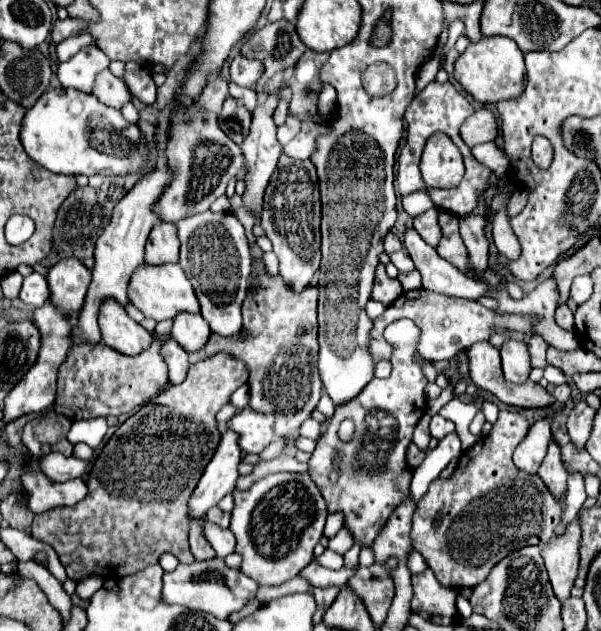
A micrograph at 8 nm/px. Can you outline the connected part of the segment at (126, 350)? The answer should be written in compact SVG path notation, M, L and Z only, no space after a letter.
M105 300L105 308L101 308L99 316L99 328L103 344L125 356L135 356L153 344L153 334L131 320L125 308L115 300Z

